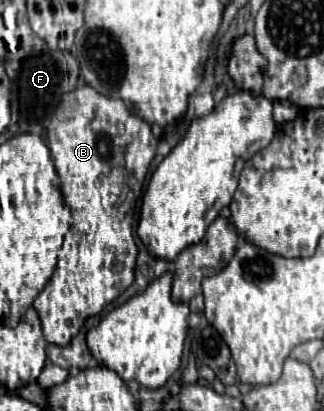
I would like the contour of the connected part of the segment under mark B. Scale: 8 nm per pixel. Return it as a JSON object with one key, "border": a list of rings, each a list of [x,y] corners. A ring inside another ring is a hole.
{"border":[[[80,85],[62,95],[46,137],[62,183],[64,203],[70,207],[70,229],[52,281],[36,297],[34,309],[40,315],[46,341],[64,347],[86,319],[100,314],[104,305],[114,301],[134,281],[138,247],[132,235],[132,215],[136,199],[128,185],[128,171],[136,171],[136,189],[142,189],[140,179],[144,181],[148,173],[158,141],[150,125],[136,117],[120,99],[108,99],[90,85]],[[122,203],[130,205],[128,213],[122,213]]]}

